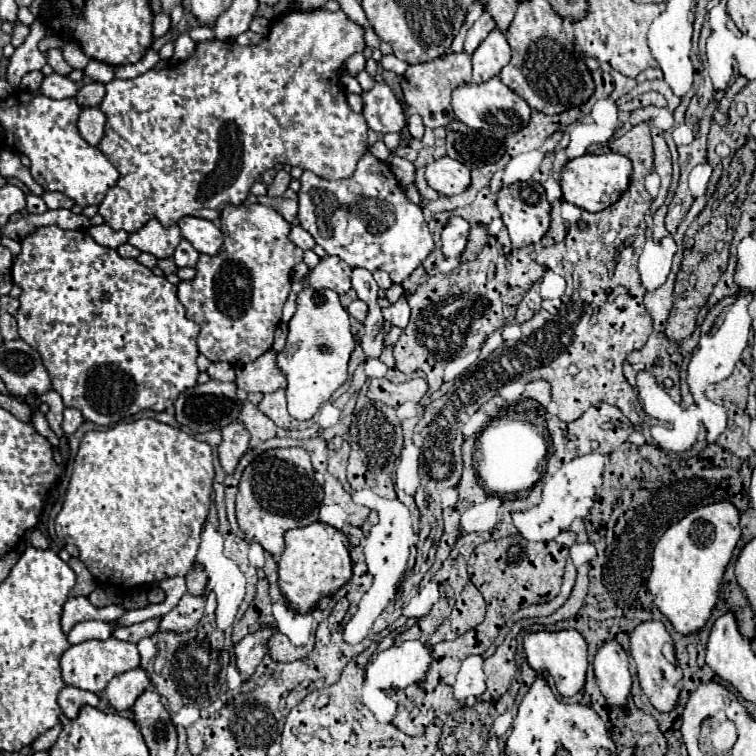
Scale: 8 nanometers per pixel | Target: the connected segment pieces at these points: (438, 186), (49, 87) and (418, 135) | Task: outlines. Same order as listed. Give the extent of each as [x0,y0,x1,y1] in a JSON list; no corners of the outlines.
[[426,157,470,195],[40,73,82,99],[408,115,424,139]]

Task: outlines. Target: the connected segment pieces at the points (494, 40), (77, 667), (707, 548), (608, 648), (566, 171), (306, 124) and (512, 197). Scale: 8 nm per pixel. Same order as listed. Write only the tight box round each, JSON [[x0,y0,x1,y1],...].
[[472,29,510,83],[60,637,140,693],[648,499,740,635],[594,639,632,707],[562,153,632,211],[98,9,368,233],[496,181,550,247]]

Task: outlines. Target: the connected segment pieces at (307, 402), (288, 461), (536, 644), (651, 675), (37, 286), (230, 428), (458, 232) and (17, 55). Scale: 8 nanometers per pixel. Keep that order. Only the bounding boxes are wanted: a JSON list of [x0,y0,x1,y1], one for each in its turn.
[[278,285,356,421],[236,447,324,557],[524,629,588,697],[630,621,682,711],[12,225,200,425],[218,421,250,473],[442,217,470,259],[6,21,46,85]]

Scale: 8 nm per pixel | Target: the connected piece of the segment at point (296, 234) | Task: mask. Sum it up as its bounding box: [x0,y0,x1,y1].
[290,225,316,249]

